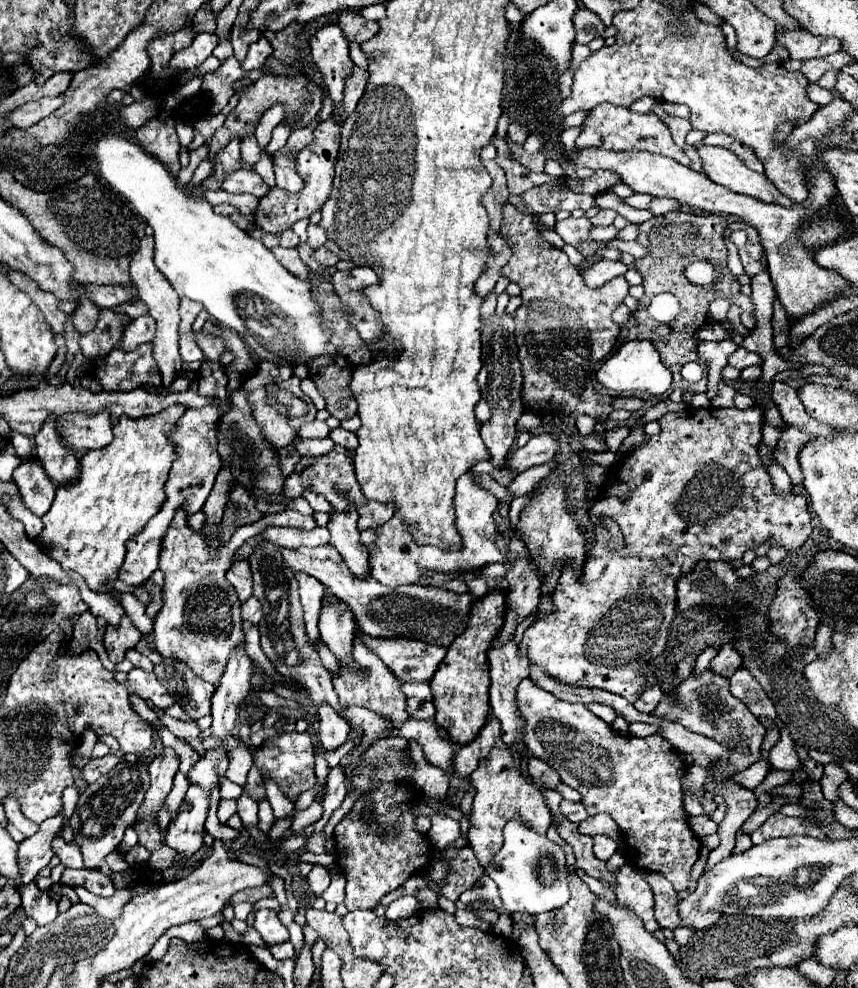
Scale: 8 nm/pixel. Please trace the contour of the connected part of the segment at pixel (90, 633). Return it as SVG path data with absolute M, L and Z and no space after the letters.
M88 610L88 616L79 617L75 624L71 638L73 641L69 641L67 652L70 656L74 656L88 648L92 648L98 654L104 668L112 672L118 682L126 684L127 674L116 671L115 663L111 662L106 654L106 650L100 639L104 633L105 627L100 628L97 625L97 618L93 617L92 613Z

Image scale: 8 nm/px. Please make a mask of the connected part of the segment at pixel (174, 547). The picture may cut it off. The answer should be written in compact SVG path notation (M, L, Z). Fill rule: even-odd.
M180 510L170 522L160 544L160 570L166 574L164 606L154 620L154 648L168 658L188 662L192 672L206 682L220 686L228 654L236 642L244 642L240 600L226 580L232 556L240 546L234 536L224 548L210 548L200 532L188 526L188 512Z

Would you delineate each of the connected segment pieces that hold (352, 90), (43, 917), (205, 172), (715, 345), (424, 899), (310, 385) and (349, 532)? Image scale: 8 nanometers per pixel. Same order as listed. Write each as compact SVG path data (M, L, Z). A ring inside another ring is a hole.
M354 66L352 74L346 78L346 90L344 90L344 104L342 104L342 120L346 120L354 108L356 108L356 102L360 100L360 96L364 94L364 88L366 88L366 82L368 82L368 70L362 70L358 66Z
M36 884L20 886L20 896L22 896L24 914L28 918L34 918L38 926L50 924L58 916L56 900L48 892L42 892Z
M210 160L200 162L200 165L195 170L191 181L188 184L190 189L201 184L206 178L208 178L213 170L213 163Z
M722 340L722 342L702 342L698 344L698 356L704 360L708 366L708 392L706 396L712 400L716 396L716 384L722 380L722 370L728 364L728 356L736 350L738 346L732 340Z
M424 886L424 888L418 888L418 892L414 894L414 898L420 902L422 908L432 908L434 906L434 898L436 898L436 892L430 888L430 886Z
M310 378L302 380L302 390L304 390L304 394L306 394L306 396L310 396L310 398L312 398L312 402L316 404L316 408L318 408L318 410L322 410L322 408L326 406L324 398L320 396L320 392L316 390L316 386L314 386L314 382L312 382Z
M354 506L348 512L336 512L332 510L332 520L328 524L328 530L332 534L330 544L342 554L346 566L352 570L352 574L368 574L368 548L360 544L360 530L356 528L358 514Z

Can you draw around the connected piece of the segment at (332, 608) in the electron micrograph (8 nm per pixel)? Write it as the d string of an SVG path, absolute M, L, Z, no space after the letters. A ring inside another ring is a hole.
M322 602L318 626L322 642L328 646L328 650L338 658L338 662L348 662L348 654L352 654L352 638L356 636L354 614L342 602Z

